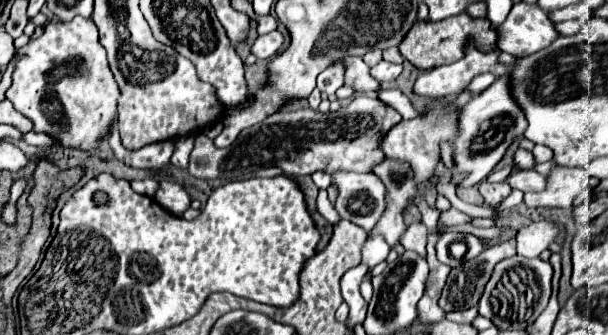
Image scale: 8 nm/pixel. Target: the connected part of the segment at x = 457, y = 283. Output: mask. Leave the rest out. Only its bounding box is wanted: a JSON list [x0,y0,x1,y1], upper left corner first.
[440,238,516,310]

